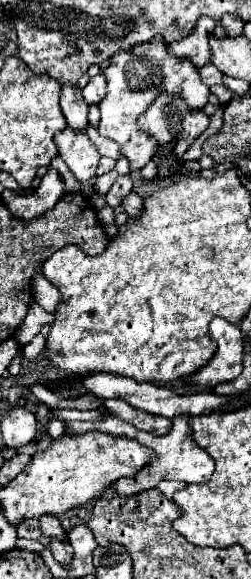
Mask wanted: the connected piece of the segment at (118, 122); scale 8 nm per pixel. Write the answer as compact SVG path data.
M160 37L134 47L134 51L120 51L110 59L110 65L102 73L106 77L108 89L106 97L100 101L102 115L98 131L100 135L118 143L122 155L130 161L132 171L142 169L158 149L158 141L146 135L146 131L140 131L136 121L162 91L184 93L184 99L192 109L202 109L210 95L210 89L202 83L202 79L190 77L192 73L186 71L186 61L178 61L176 57L172 57Z

